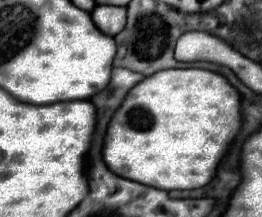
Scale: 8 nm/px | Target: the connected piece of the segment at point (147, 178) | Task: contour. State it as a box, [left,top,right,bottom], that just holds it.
[102,68,240,192]

